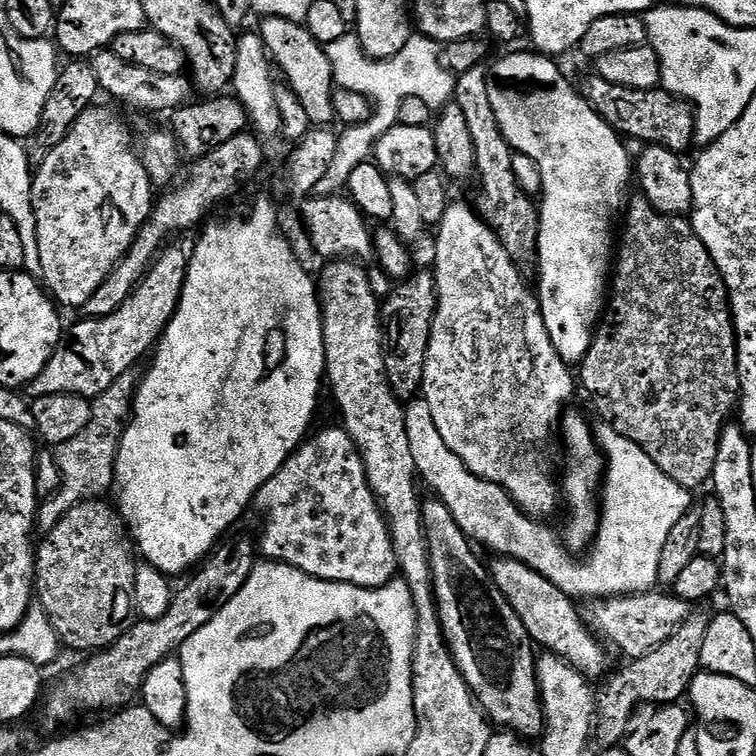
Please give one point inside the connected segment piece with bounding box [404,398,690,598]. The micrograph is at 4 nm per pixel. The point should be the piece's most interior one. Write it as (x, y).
(640, 506)

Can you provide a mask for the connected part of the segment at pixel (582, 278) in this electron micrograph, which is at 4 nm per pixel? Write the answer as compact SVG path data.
M535 50L529 52L512 52L509 56L504 56L488 76L488 93L490 94L490 106L494 106L494 118L498 118L498 126L504 135L504 141L512 148L513 153L521 152L526 154L526 158L534 158L538 162L538 170L542 174L542 197L538 204L540 214L540 233L538 234L538 246L536 247L536 258L538 269L540 268L540 292L538 288L538 299L540 302L540 313L542 322L546 322L546 334L550 334L550 342L554 342L554 350L564 359L564 363L569 366L579 365L584 359L584 355L590 350L592 339L596 336L597 325L602 319L602 313L606 307L606 289L610 284L610 269L614 264L614 232L612 227L617 227L618 217L629 199L628 183L634 180L634 160L628 157L628 152L624 149L625 141L620 133L614 131L607 122L601 118L590 106L588 99L583 96L579 87L575 88L570 81L564 77L564 72L559 68L557 61L553 57L545 56Z

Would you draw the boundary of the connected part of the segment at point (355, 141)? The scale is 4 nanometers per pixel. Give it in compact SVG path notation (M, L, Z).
M352 32L325 45L325 52L330 58L333 83L338 88L358 92L369 98L374 109L367 121L345 127L342 130L344 132L339 133L334 159L330 162L326 175L314 186L311 195L332 197L347 189L355 167L367 163L373 157L377 141L397 124L398 107L403 99L420 98L433 112L438 112L455 97L458 78L455 73L440 67L441 47L439 41L413 34L398 54L378 61L365 55L359 36Z

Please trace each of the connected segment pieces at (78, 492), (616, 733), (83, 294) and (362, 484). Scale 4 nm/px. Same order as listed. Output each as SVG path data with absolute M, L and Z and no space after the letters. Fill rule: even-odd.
M135 371L122 374L122 378L118 378L110 390L92 400L90 423L76 437L70 438L70 442L55 445L54 459L60 471L60 487L39 505L36 522L41 533L47 534L54 530L65 514L74 510L74 506L103 497L103 492L113 487L116 479L116 451L120 448L120 440L132 415L132 401L136 399L137 387L138 376Z
M693 611L688 620L682 622L682 626L678 626L678 630L670 634L670 638L666 638L662 646L639 656L637 660L628 660L625 668L618 669L616 673L613 671L603 681L605 684L596 692L596 707L598 740L601 740L604 748L617 747L623 741L630 731L634 714L639 713L645 706L674 704L683 701L683 696L685 699L693 678L701 671L702 642L711 621L712 616L709 613Z
M91 111L83 112L74 126L43 157L32 178L32 205L38 230L39 275L42 284L57 305L83 309L86 298L102 286L114 266L126 254L140 233L141 226L152 213L154 185L148 177L141 157L128 152L128 132L116 120L100 116L92 120Z
M343 426L328 428L321 436L314 436L305 439L256 493L254 508L264 515L264 529L258 539L263 559L289 564L319 580L353 584L355 588L380 588L389 584L398 576L392 536L388 533L388 521L384 519L376 495L368 484L364 460L356 449L356 443Z

